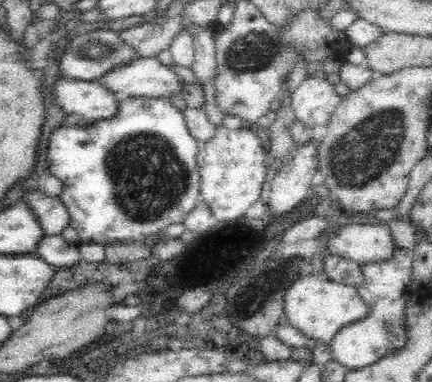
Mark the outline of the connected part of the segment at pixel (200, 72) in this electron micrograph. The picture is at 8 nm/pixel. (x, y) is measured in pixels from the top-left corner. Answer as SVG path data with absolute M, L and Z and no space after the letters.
M187 24L186 28L192 33L194 39L195 57L189 69L195 76L195 84L204 91L205 85L213 79L216 71L213 37L208 27Z

